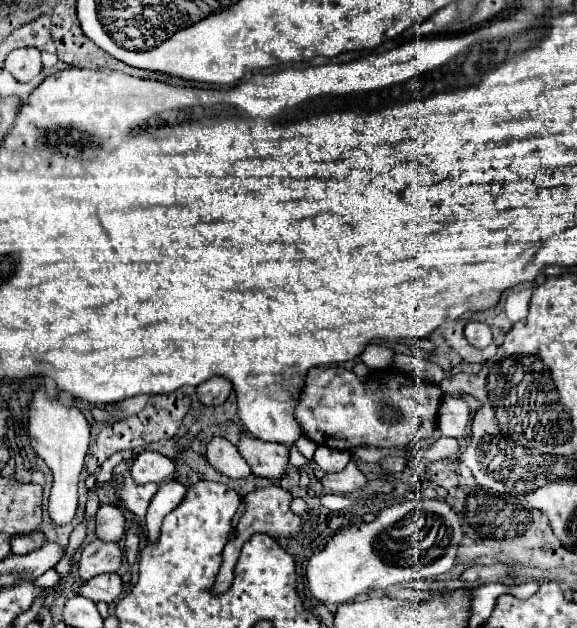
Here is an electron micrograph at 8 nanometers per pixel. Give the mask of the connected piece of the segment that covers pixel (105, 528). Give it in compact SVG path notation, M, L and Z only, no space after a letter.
M100 505L96 513L96 535L102 537L104 541L120 541L122 535L126 533L126 519L122 511L116 505Z

